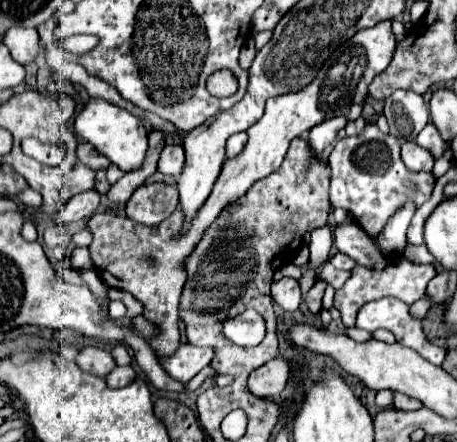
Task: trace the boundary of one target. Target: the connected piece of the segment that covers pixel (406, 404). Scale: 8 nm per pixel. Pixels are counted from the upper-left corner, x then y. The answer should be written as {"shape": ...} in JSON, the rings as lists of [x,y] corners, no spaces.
{"shape":[[[393,393],[393,407],[395,409],[419,409],[423,405],[417,399],[411,399],[411,397],[403,395],[403,393]]]}

